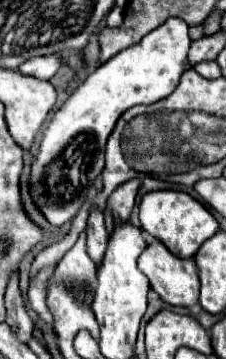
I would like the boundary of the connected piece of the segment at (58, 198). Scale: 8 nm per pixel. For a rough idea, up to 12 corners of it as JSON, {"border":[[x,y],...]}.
{"border":[[168,18],[54,114],[30,174],[52,226],[102,174],[118,116],[174,92],[188,28]]}

